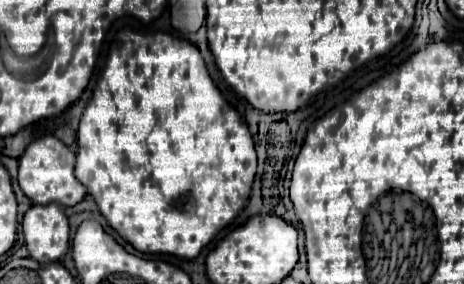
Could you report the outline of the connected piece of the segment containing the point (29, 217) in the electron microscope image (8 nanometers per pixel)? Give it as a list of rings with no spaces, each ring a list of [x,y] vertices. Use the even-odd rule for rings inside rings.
[[[58,204],[32,206],[24,214],[22,232],[30,256],[40,264],[58,262],[68,252],[70,226]]]

